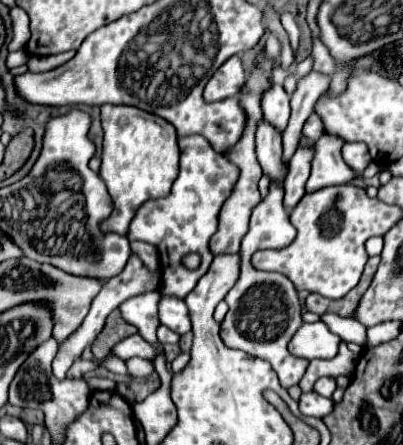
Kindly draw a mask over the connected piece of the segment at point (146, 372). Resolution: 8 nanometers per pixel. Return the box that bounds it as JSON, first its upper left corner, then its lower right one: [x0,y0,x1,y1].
[125,357,153,379]

